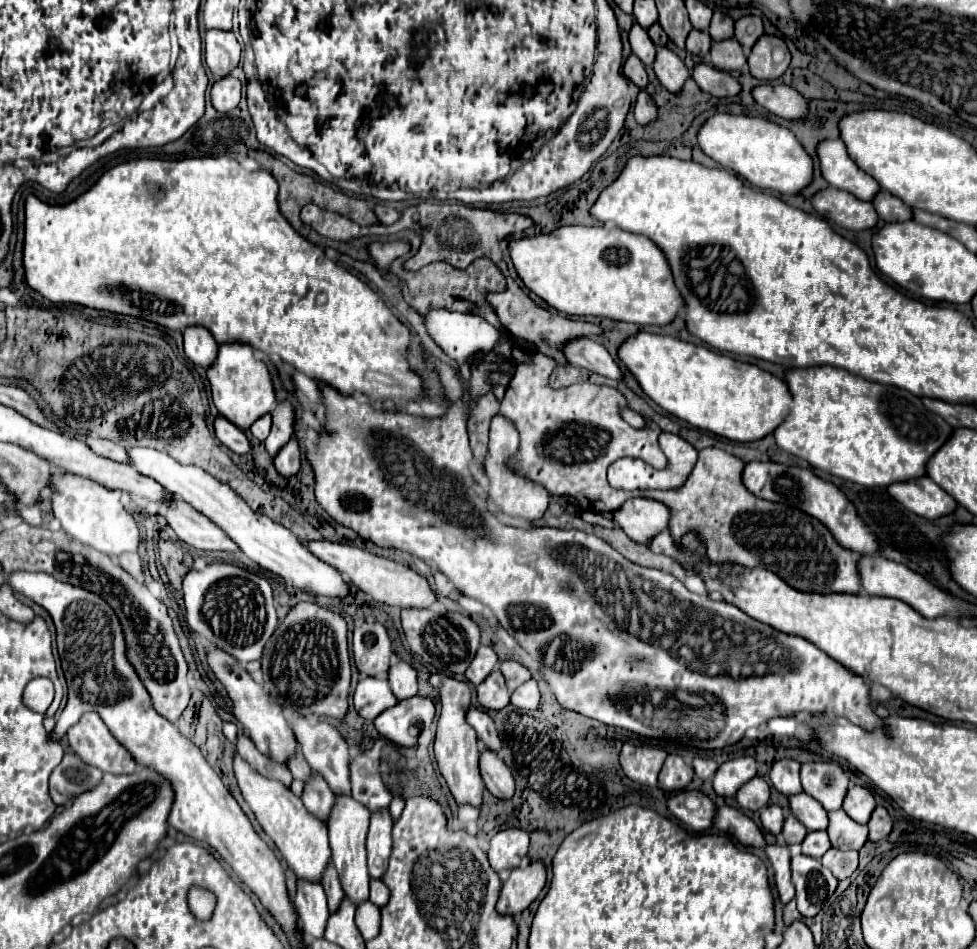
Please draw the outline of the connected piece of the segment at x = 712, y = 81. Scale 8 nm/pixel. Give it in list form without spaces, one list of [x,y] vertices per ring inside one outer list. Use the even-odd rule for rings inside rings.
[[[704,64],[696,66],[692,78],[704,92],[718,98],[734,98],[742,92],[742,84],[736,78],[732,78],[728,72],[722,72],[714,66],[704,66]]]

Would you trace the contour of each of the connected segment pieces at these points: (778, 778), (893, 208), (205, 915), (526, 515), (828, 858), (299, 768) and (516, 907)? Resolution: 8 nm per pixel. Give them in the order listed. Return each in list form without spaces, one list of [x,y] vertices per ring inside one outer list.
[[[778,760],[770,770],[770,780],[774,788],[784,796],[794,796],[802,792],[800,784],[800,764],[796,760]]]
[[[884,190],[878,192],[878,196],[874,198],[872,204],[884,222],[896,222],[896,220],[908,222],[908,220],[912,220],[912,210],[900,198],[896,198]]]
[[[192,886],[188,892],[188,906],[190,906],[194,918],[208,920],[214,912],[216,898],[214,898],[214,894],[210,894],[210,890],[200,888],[200,886]]]
[[[497,414],[491,420],[489,435],[488,451],[486,452],[486,458],[484,458],[484,474],[490,480],[488,498],[498,508],[502,508],[502,512],[508,514],[508,516],[520,516],[528,522],[540,520],[544,516],[546,508],[548,508],[550,494],[542,486],[538,486],[536,482],[530,482],[528,478],[522,478],[522,474],[518,474],[508,464],[508,460],[518,452],[519,448],[519,434],[516,428],[506,417]]]
[[[830,848],[824,858],[820,858],[820,862],[838,878],[838,880],[846,880],[848,876],[854,874],[854,870],[858,868],[858,852],[850,850],[850,852],[842,852],[836,848]]]
[[[300,752],[288,756],[288,768],[290,768],[292,776],[298,778],[298,780],[308,780],[310,774],[312,774],[310,766],[306,766],[306,758],[302,758]]]
[[[542,860],[528,862],[510,872],[510,878],[502,884],[502,892],[498,898],[500,914],[520,914],[526,910],[542,892],[546,884],[546,866]]]

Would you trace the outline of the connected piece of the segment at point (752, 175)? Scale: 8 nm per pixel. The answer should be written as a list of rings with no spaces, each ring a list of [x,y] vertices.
[[[716,114],[712,116],[698,132],[698,142],[704,154],[722,164],[728,170],[734,170],[744,180],[760,190],[774,190],[780,194],[798,194],[814,178],[812,156],[800,146],[794,134],[764,118],[752,116],[734,116],[734,114]]]

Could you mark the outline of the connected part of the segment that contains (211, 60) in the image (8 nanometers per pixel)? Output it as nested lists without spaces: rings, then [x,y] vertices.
[[[208,30],[204,36],[204,50],[206,50],[206,64],[214,78],[228,76],[240,60],[240,44],[234,32],[224,30]]]

